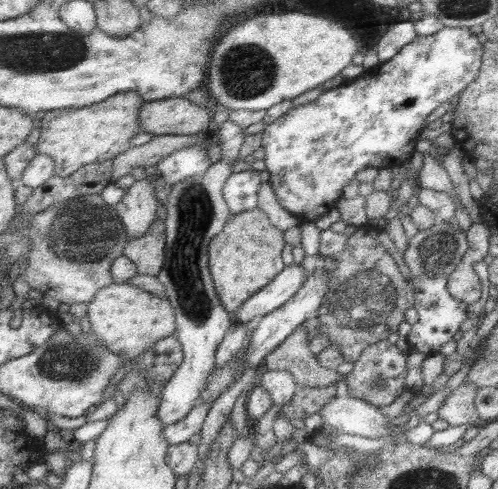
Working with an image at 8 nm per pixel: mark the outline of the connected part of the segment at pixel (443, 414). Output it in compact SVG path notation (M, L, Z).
M465 383L453 389L436 410L438 418L447 422L449 427L465 423L477 425L479 418L474 407L476 391L477 388Z

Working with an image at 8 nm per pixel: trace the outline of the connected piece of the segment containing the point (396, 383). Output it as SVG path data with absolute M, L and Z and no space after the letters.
M386 340L376 342L361 351L357 360L354 360L350 373L344 376L348 386L347 396L356 396L376 407L385 407L405 390L405 376L407 376L406 354Z

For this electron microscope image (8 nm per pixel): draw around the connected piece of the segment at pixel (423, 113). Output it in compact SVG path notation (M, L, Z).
M444 26L435 34L429 36L416 36L409 44L402 46L399 52L387 62L379 63L376 66L364 70L362 74L353 80L347 80L336 88L323 91L313 102L291 107L285 114L281 114L271 124L265 125L261 137L261 147L263 148L265 171L269 172L269 185L273 188L273 195L278 199L281 208L287 210L292 216L297 216L301 222L315 222L325 215L330 209L335 208L335 204L342 198L343 187L355 177L357 172L373 167L376 169L386 169L388 167L401 166L404 161L410 160L411 153L415 151L415 142L419 139L419 134L424 128L425 119L433 112L441 102L448 101L451 96L462 91L476 76L481 64L481 43L477 37L469 32L468 28L451 28Z

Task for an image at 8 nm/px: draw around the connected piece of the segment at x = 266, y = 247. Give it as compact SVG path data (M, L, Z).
M258 208L232 215L221 233L208 245L208 267L219 303L234 317L235 311L263 288L279 271L283 262L281 250L285 244L283 231L271 226L267 216Z

